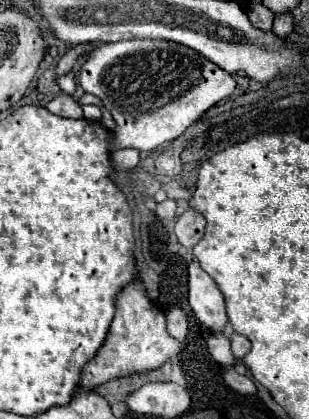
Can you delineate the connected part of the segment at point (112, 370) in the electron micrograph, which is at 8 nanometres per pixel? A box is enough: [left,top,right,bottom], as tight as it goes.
[80,278,184,390]

